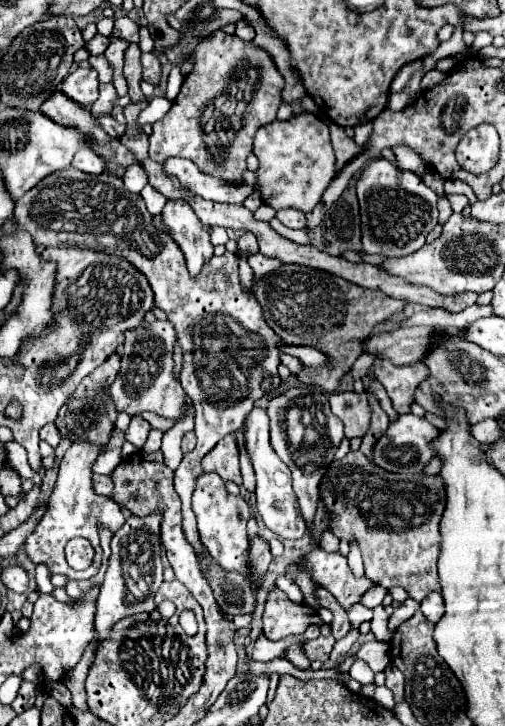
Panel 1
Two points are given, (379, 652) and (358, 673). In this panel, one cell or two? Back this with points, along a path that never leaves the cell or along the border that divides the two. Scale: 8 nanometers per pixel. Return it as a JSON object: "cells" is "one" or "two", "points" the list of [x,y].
{"cells":"two","points":[[357,659],[365,660],[369,664],[369,667],[372,669],[373,675]]}

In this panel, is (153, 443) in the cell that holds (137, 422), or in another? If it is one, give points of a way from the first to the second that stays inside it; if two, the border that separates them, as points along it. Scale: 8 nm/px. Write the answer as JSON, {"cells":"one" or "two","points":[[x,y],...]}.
{"cells":"two","points":[[140,450],[143,448],[143,445],[145,444],[145,441],[147,440],[147,437],[149,436],[149,433],[152,430]]}

